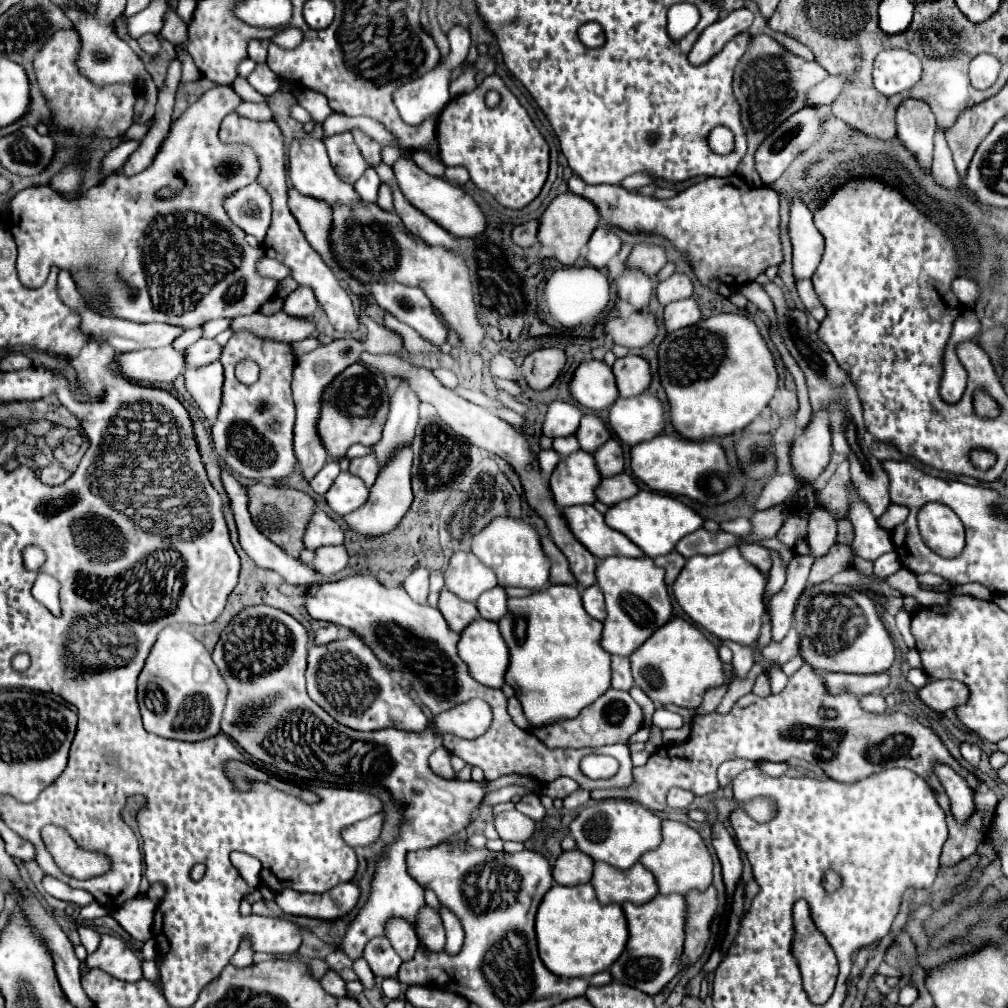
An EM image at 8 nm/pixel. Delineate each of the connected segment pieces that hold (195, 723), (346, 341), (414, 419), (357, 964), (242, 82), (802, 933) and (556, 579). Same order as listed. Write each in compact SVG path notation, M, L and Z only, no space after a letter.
M166 626L152 646L138 676L138 706L144 728L162 738L204 740L220 732L220 718L228 686L206 650L190 632Z
M338 338L330 342L330 346L320 346L308 356L298 358L298 366L294 368L294 380L292 380L292 392L294 392L294 404L296 404L296 426L294 426L294 452L300 462L300 468L304 472L306 480L312 480L318 470L326 464L328 452L324 444L320 444L320 436L316 432L316 422L320 418L320 400L324 394L324 388L350 364L358 362L360 354L364 352L364 346L356 338Z
M400 382L398 390L390 398L390 414L384 426L382 440L374 446L374 454L380 466L388 462L388 456L392 456L396 448L406 446L414 440L414 430L418 424L418 406L420 398L416 396L416 392L412 392L406 382Z
M359 958L353 962L353 970L357 974L363 986L367 989L372 989L375 986L375 976L371 972L364 958Z
M237 76L236 79L233 82L233 88L235 92L245 101L251 101L251 102L266 102L268 100L268 96L264 96L247 82L245 78L242 78L240 76Z
M804 899L798 900L794 905L794 928L796 928L796 936L794 936L792 952L802 970L804 990L806 990L808 998L814 1000L816 1004L826 1004L826 1000L834 992L834 984L836 984L836 976L838 976L838 962L836 962L836 956L834 956L828 940L816 928L812 914L810 914L810 906Z
M542 538L542 546L544 552L548 554L552 568L550 568L550 582L552 584L570 584L570 586L578 586L578 580L574 580L574 574L570 572L568 560L566 556L558 550L558 546L550 540L550 538Z

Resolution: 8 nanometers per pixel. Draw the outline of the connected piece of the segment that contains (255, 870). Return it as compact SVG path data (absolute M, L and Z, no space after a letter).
M232 852L232 864L238 868L238 872L242 874L242 878L250 884L250 886L256 886L258 884L258 876L262 870L262 864L260 860L256 860L254 856L248 856L244 852Z

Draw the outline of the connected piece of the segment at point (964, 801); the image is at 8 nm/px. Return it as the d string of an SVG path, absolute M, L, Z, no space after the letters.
M944 764L936 766L936 774L938 774L944 790L948 790L948 798L952 800L954 814L972 814L974 798L972 798L972 790L966 784L966 780L962 780L962 776L958 776L952 768L948 768Z

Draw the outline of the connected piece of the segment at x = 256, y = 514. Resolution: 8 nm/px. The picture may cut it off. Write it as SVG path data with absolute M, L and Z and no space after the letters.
M254 484L248 488L248 498L250 498L250 514L252 514L252 520L256 522L256 526L260 528L260 532L270 538L274 544L280 544L282 550L286 550L290 556L298 558L300 552L304 550L304 532L306 532L306 526L308 526L308 520L312 518L312 512L314 512L314 498L300 492L300 490L294 490L294 488L270 488L270 486L264 486L264 484Z

